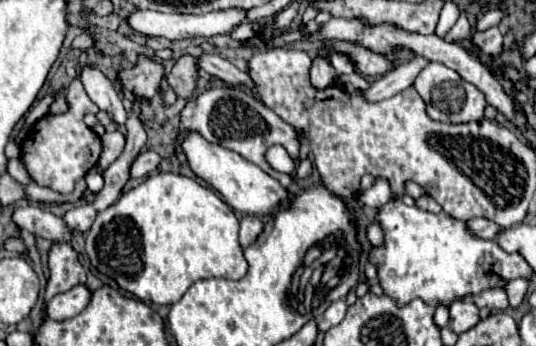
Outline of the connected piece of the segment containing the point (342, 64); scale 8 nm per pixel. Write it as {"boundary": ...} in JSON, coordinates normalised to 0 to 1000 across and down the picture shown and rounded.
{"boundary":[[[623,150],[619,168],[616,168],[616,179],[619,179],[619,191],[623,191],[623,202],[627,202],[631,214],[657,214],[657,208],[660,208],[657,179],[653,179],[649,162],[642,162],[642,156]]]}

